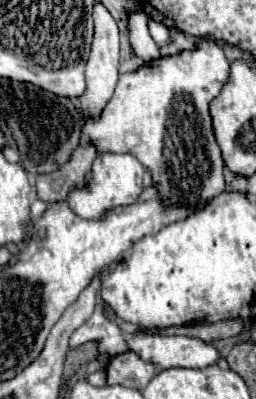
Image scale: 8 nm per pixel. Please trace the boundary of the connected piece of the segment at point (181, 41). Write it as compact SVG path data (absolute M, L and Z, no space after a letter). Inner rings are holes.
M171 29L171 43L161 47L161 55L175 55L183 49L195 49L195 41L189 41L179 29Z

